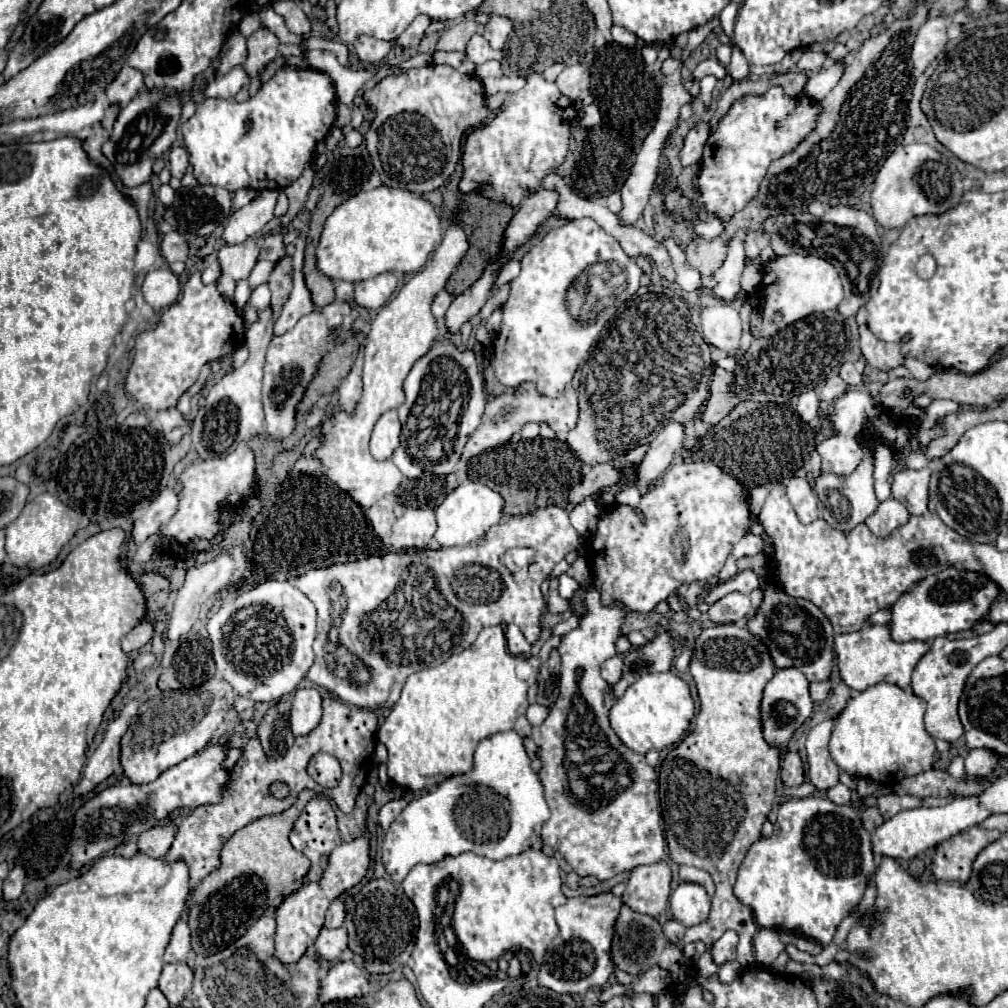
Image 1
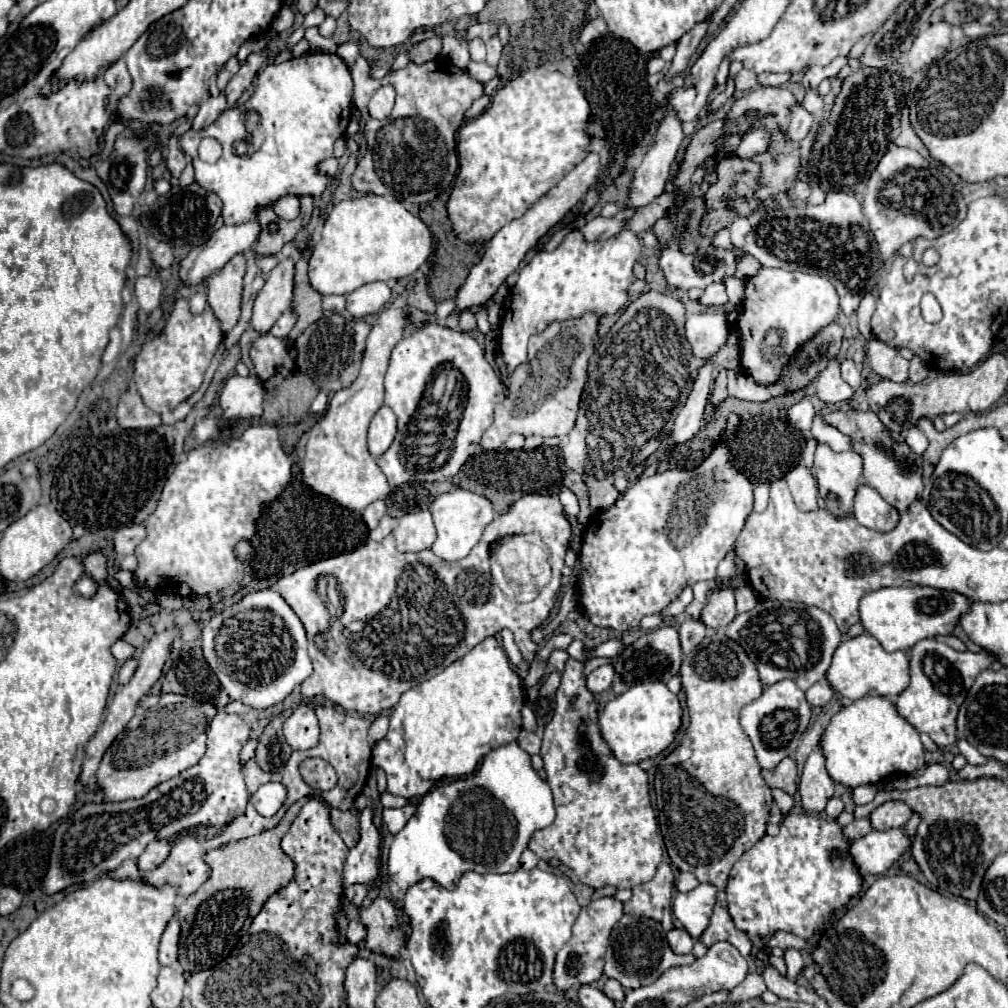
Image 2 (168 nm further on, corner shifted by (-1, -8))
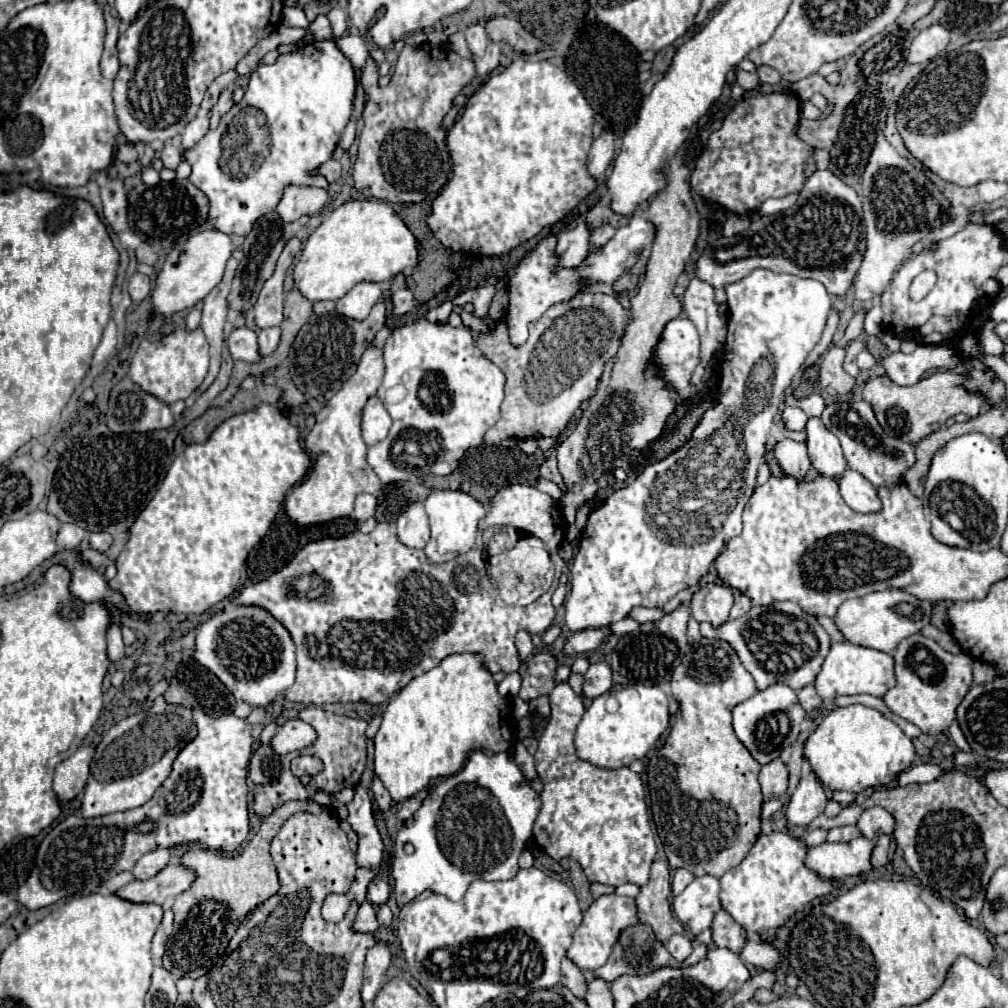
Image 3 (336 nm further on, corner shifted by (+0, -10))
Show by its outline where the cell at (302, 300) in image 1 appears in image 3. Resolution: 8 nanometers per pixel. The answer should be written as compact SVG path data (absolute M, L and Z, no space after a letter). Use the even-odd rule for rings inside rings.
M266 328L258 332L258 352L260 356L268 356L280 342L280 328Z

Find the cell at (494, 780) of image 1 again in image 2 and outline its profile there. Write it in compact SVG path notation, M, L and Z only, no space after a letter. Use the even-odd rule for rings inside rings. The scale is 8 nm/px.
M517 742L507 746L497 746L483 760L479 772L475 770L467 778L459 778L447 786L433 788L423 796L417 812L405 824L405 828L395 834L389 850L389 888L395 900L403 900L409 886L423 878L433 878L445 888L453 888L457 878L467 872L515 872L519 868L519 856L527 850L533 832L547 828L555 820L551 788L533 770L531 756L519 748Z

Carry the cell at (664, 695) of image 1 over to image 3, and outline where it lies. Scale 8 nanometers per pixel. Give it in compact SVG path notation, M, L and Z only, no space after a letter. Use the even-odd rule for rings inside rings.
M614 684L610 692L592 700L578 724L578 758L600 768L628 766L630 762L644 758L654 748L668 722L668 696L660 688L644 684Z

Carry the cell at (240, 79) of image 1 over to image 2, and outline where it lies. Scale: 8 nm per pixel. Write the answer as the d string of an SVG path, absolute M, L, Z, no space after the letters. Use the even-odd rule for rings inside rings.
M221 92L219 96L215 96L215 98L211 96L209 100L201 102L199 112L197 112L195 120L193 120L193 128L195 128L195 130L201 130L201 128L209 126L213 120L217 120L217 116L219 116L225 108L227 108L227 98L225 98L223 92Z

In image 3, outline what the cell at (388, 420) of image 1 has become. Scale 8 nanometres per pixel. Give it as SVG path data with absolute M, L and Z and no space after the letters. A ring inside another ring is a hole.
M370 396L364 410L362 410L362 438L368 446L384 440L388 436L388 430L390 430L390 416L384 408L384 404L376 398L376 396Z

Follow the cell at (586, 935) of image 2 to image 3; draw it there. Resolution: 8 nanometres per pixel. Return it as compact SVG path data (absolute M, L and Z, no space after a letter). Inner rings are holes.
M608 894L608 896L600 896L598 900L594 900L590 904L590 908L582 914L582 924L576 928L574 932L574 942L568 948L568 958L582 970L594 970L600 968L602 964L606 964L612 946L616 944L620 932L630 926L636 924L636 904L634 898L628 896L616 896L616 894Z

